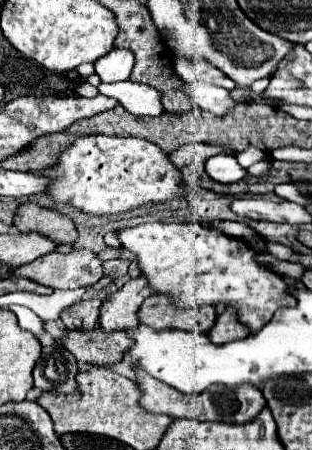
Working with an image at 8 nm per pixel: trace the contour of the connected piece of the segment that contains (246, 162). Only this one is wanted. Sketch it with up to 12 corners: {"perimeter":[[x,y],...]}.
{"perimeter":[[259,149],[255,153],[239,153],[237,161],[243,169],[249,169],[265,153]]}

